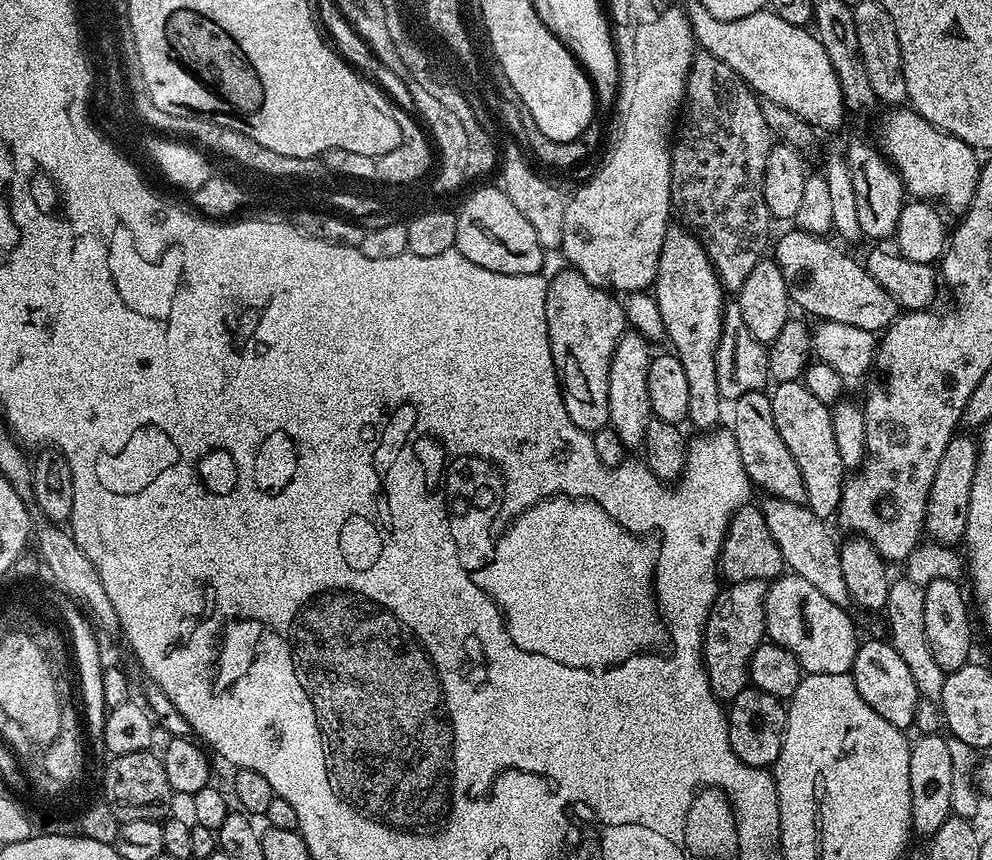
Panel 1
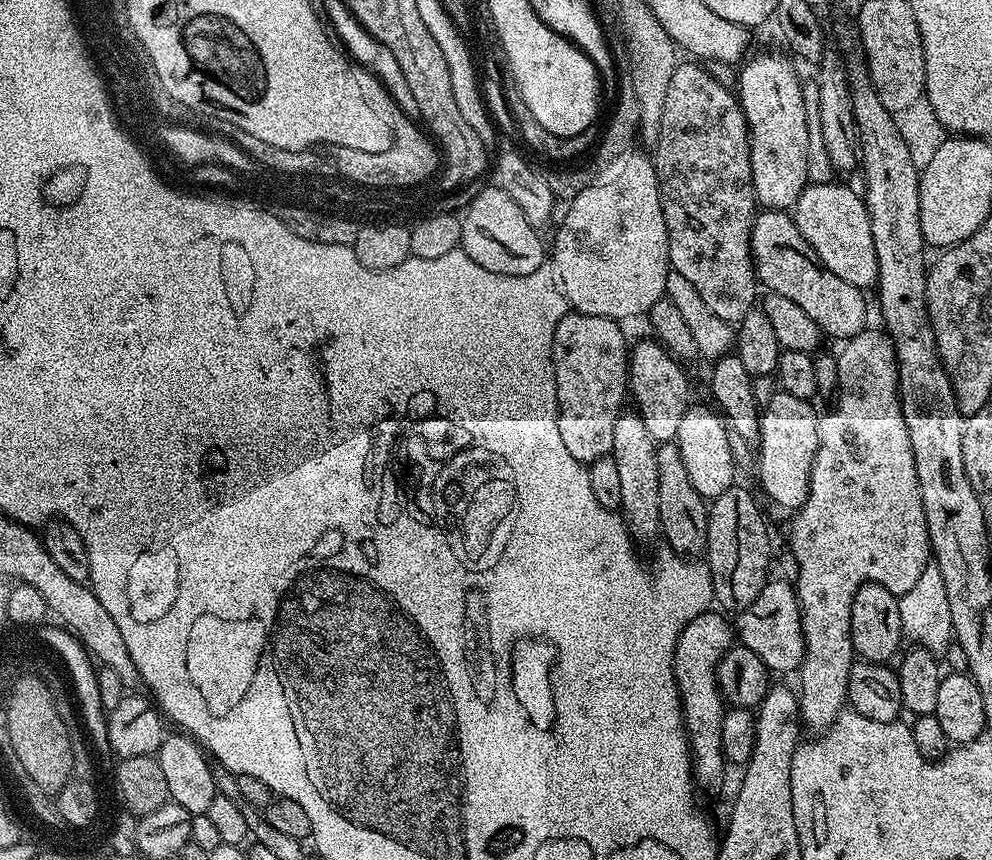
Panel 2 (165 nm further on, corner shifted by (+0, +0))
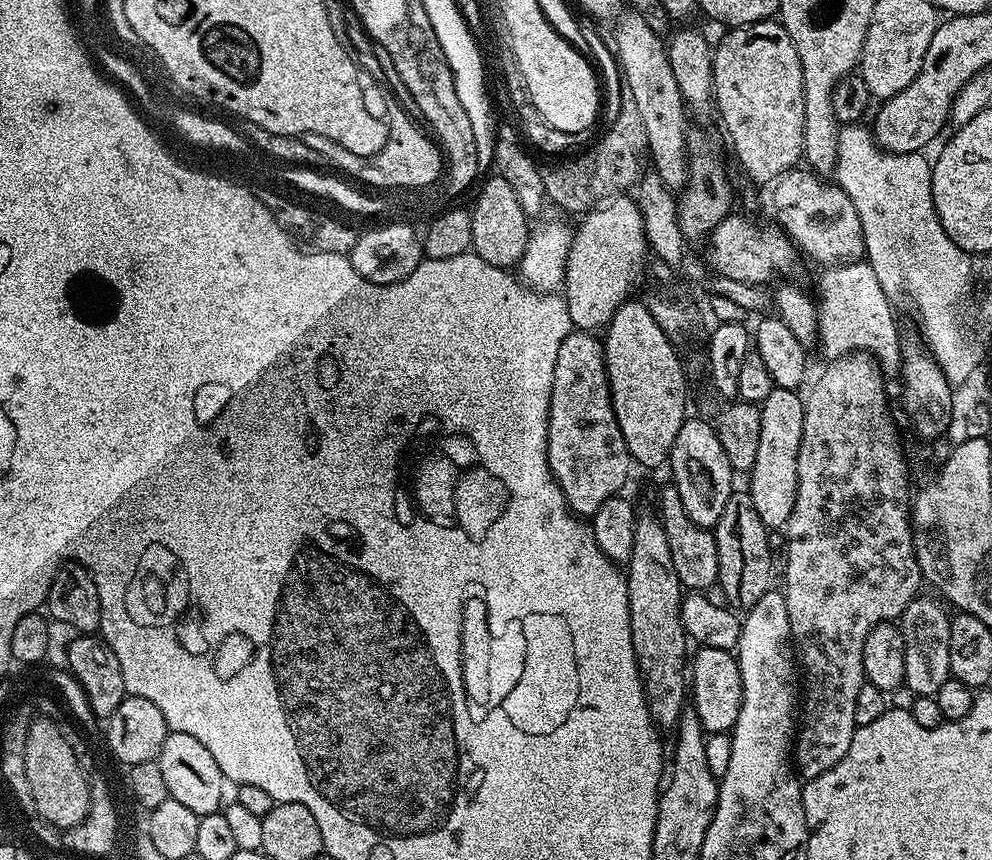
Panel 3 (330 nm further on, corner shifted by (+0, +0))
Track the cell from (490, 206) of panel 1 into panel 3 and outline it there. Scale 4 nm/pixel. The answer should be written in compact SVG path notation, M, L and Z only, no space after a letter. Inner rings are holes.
M498 174L489 175L482 194L471 205L472 248L490 266L495 268L515 269L528 245L530 235L529 216L518 206L518 194L510 190L510 182Z

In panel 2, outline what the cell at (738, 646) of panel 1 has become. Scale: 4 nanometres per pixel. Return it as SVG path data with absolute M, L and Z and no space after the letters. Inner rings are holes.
M720 610L698 614L682 630L674 650L672 673L678 686L680 705L684 715L684 729L688 731L688 748L692 752L692 774L697 785L716 788L724 780L726 761L722 750L722 722L726 701L716 681L716 668L734 644L734 628L729 617Z

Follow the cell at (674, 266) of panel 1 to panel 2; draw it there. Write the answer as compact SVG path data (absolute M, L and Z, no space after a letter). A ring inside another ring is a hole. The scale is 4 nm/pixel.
M696 403L688 407L686 414L682 414L682 423L678 425L678 434L674 442L682 454L686 474L690 474L690 482L694 482L694 490L698 490L698 494L703 496L705 501L711 502L718 498L718 494L733 487L736 460L732 457L733 437L727 423L719 411L709 408L703 408Z

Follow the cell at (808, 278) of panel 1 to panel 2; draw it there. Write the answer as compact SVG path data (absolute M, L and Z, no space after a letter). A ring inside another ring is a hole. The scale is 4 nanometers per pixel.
M764 210L752 224L752 260L756 264L756 278L761 285L765 284L768 292L782 294L782 298L790 298L797 306L802 306L814 322L818 322L821 333L825 337L833 336L839 342L846 342L852 336L863 332L868 320L868 304L864 301L865 293L861 289L850 286L850 282L842 282L838 274L826 270L816 259L816 252L802 238L795 219L784 210Z

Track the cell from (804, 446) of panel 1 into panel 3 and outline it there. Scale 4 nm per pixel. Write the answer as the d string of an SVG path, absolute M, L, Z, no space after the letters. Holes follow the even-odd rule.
M773 387L760 405L762 434L758 434L758 458L750 473L750 495L758 518L769 530L783 529L796 505L798 494L798 446L802 446L802 418L804 400L799 391Z

